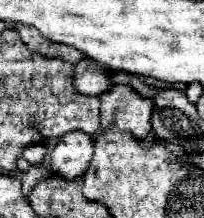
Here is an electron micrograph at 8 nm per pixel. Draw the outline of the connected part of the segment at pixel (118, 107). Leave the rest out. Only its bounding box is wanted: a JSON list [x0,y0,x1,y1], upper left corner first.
[101,85,153,139]

